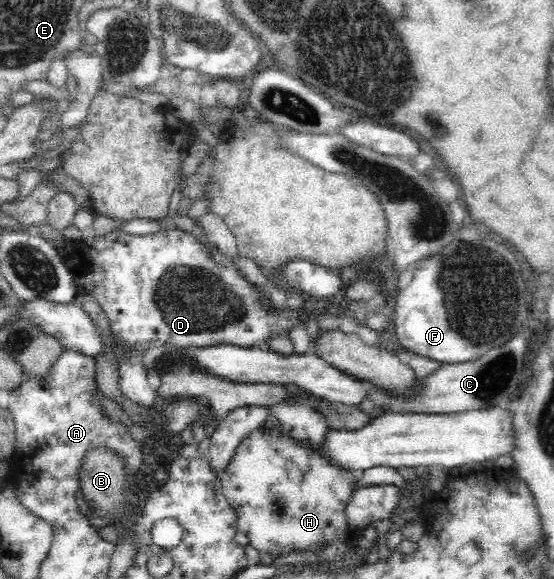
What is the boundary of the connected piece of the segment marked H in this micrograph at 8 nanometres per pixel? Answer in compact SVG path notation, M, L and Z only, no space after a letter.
M271 419L275 426L269 432L258 428L243 439L235 450L230 463L219 475L224 497L234 509L237 518L237 531L246 534L249 545L260 553L265 553L268 560L278 555L287 555L291 551L314 551L322 543L360 542L360 531L349 530L347 507L354 497L354 475L352 470L345 470L338 464L328 463L325 455L309 450L305 446L281 433L278 419Z

